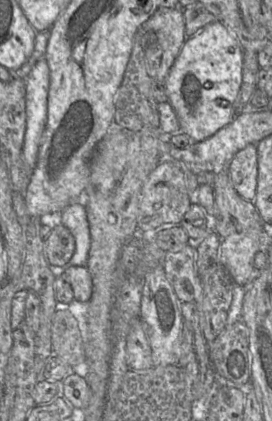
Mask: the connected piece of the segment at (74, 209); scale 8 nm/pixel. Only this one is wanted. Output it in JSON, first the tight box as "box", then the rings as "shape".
{"box":[59,199,91,266],"shape":[[[78,199],[67,206],[61,212],[59,222],[69,229],[75,239],[75,250],[69,265],[86,266],[91,238],[83,200]]]}

